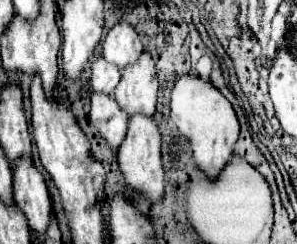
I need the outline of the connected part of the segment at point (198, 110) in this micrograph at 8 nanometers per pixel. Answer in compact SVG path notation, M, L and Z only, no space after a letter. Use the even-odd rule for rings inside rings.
M184 74L176 80L176 84L172 88L170 116L176 122L180 134L190 140L198 168L214 178L224 168L224 164L230 160L232 146L240 134L238 118L236 118L232 104L222 96L222 92L218 88L214 88L214 84L210 80L204 80L200 76L192 76L192 74Z

